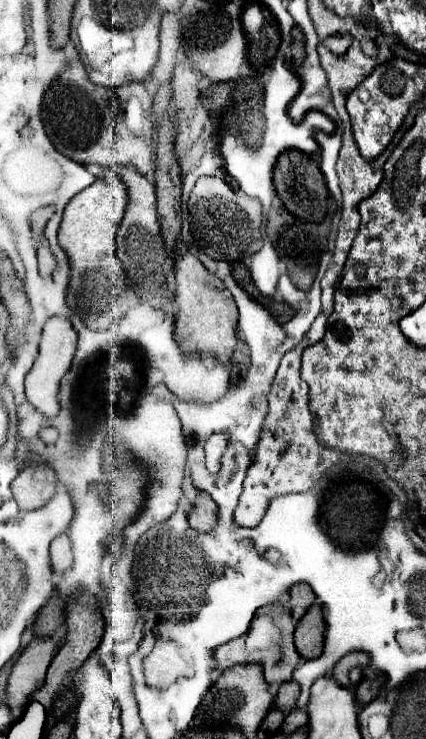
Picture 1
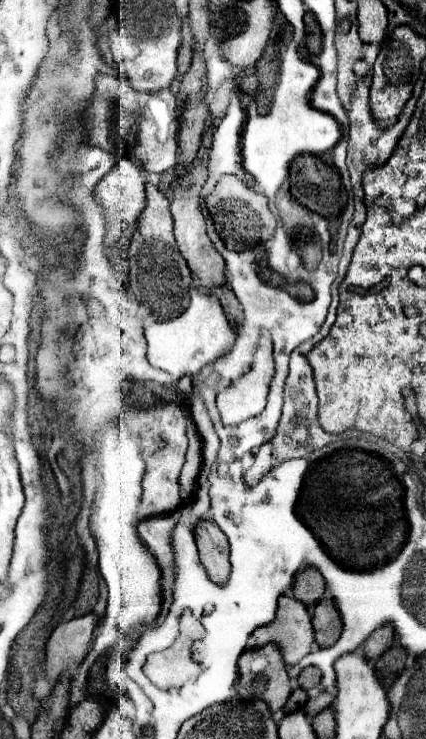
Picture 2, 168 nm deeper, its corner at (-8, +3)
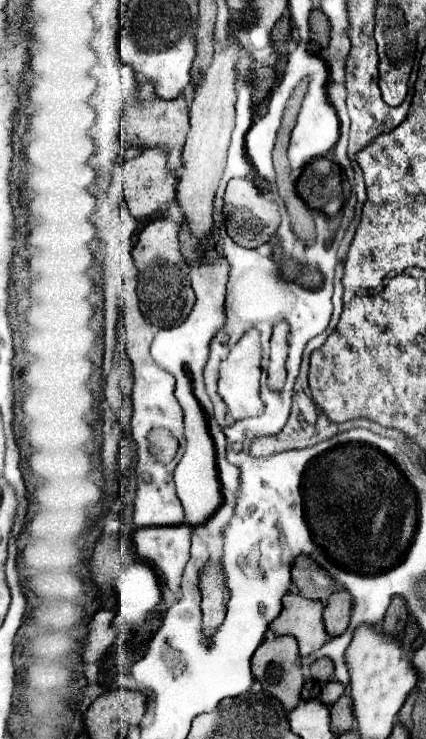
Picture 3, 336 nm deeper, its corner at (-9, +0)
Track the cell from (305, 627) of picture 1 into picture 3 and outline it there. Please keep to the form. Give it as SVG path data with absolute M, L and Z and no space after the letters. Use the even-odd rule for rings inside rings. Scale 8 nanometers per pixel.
M334 591L324 607L324 625L330 637L338 637L350 623L352 599L348 591Z

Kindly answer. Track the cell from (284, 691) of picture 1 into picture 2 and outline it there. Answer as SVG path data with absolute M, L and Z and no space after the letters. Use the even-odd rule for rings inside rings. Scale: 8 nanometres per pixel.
M309 666L299 674L299 684L307 692L313 692L319 682L321 682L321 670L315 668L315 666Z

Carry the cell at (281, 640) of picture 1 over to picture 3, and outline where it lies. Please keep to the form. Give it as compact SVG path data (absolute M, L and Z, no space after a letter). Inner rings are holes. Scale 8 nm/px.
M292 593L282 597L282 613L270 623L270 631L296 637L300 657L308 657L330 639L322 623L322 603Z

